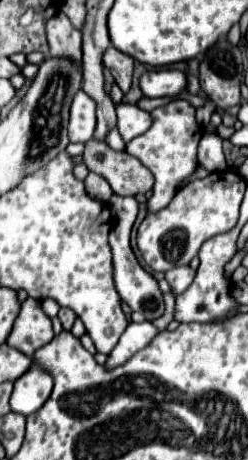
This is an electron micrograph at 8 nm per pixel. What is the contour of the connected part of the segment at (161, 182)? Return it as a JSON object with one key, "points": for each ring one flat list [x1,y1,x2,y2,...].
{"points":[[171,100,169,106,155,108,151,112,151,118,153,118,151,128,127,144,127,152,131,156,139,158,155,176,153,196,149,198,149,212,157,212,157,210,165,208,171,202,171,198,175,196,177,186,185,178,189,178,195,172,195,168,199,166,197,164,197,146,203,136,203,128,195,120,195,108,193,106,189,108,189,106,191,104,187,100]]}

